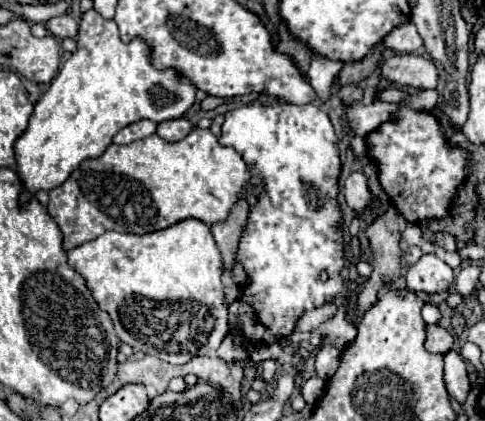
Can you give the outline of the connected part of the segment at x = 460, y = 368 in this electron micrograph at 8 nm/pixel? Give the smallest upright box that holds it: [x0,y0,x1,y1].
[445,351,469,403]

